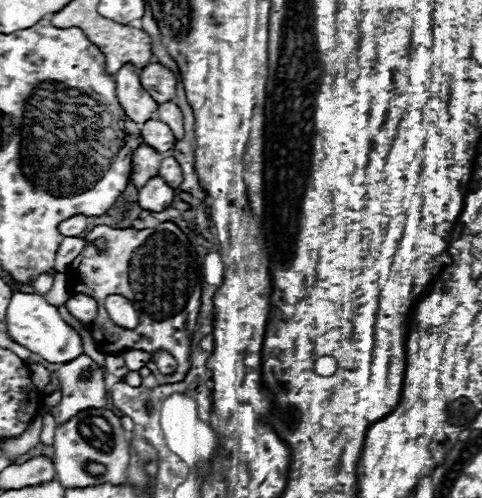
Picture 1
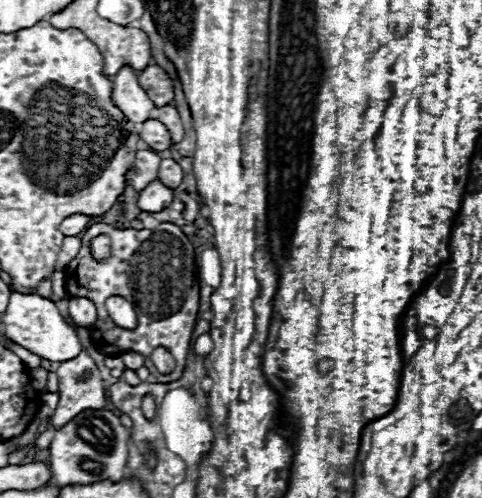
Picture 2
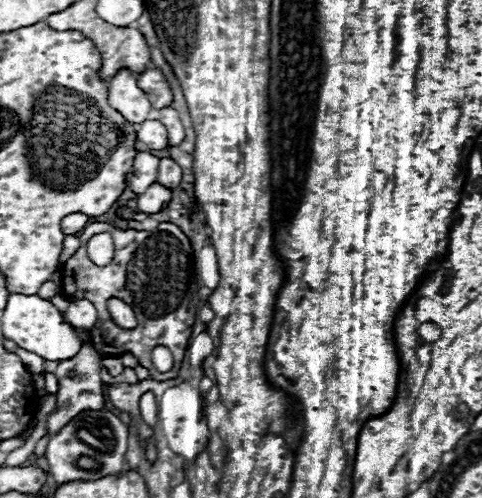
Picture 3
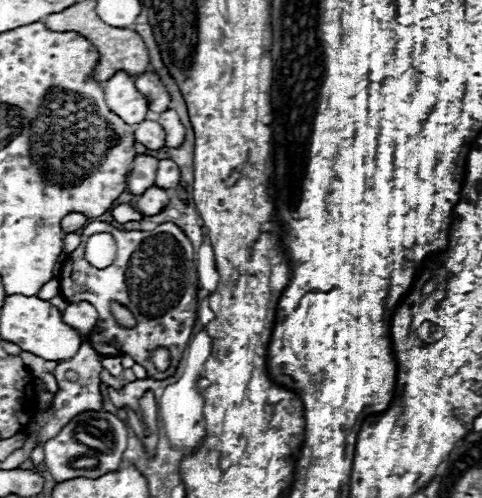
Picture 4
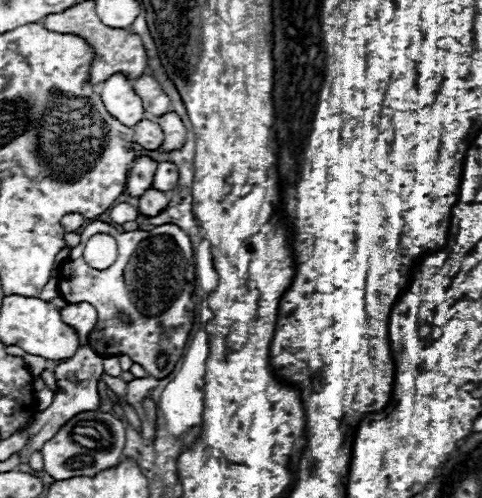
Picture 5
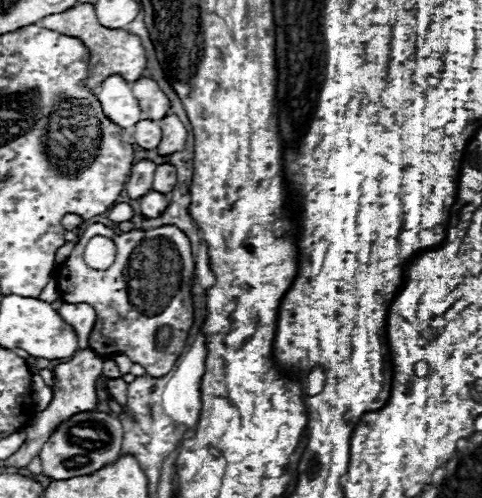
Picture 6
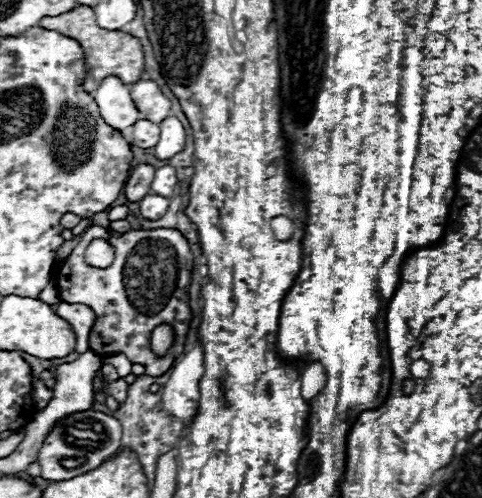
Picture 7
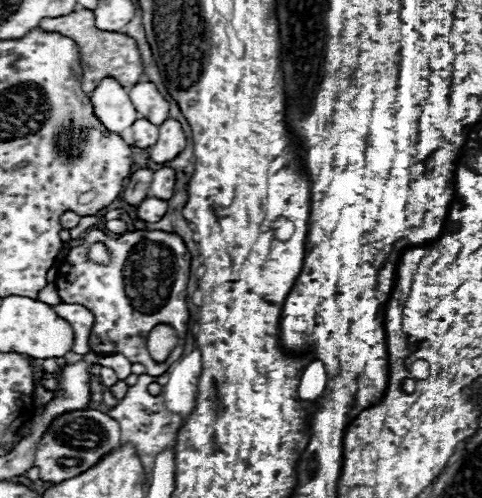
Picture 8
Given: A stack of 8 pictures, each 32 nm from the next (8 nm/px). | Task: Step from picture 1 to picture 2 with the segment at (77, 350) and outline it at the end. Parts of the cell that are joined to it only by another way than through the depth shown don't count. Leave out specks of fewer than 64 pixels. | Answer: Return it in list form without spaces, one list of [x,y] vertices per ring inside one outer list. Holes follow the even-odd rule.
[[[12,292],[8,308],[2,316],[2,322],[4,322],[4,332],[12,342],[24,346],[26,350],[30,350],[32,354],[38,354],[44,360],[66,362],[76,358],[82,352],[82,344],[76,330],[62,320],[58,308],[50,300],[38,294]]]

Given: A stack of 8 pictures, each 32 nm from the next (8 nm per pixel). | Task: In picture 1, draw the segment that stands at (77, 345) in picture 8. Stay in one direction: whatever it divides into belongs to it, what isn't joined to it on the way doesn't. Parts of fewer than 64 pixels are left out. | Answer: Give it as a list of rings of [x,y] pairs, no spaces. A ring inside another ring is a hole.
[[[72,294],[66,308],[80,322],[94,322],[98,314],[98,302],[88,294]]]

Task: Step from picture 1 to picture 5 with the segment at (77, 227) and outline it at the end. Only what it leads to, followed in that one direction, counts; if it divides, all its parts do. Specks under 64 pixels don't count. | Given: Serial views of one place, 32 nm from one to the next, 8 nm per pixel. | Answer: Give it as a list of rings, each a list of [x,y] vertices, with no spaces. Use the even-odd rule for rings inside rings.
[[[66,214],[66,216],[62,218],[62,228],[64,228],[66,232],[76,232],[78,228],[84,226],[84,222],[86,222],[86,218],[84,218],[82,214]]]

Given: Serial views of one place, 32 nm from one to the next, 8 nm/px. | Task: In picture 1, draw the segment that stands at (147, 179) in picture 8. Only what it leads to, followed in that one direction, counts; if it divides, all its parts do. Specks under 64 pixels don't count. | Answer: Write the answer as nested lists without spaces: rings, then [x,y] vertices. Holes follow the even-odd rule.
[[[142,146],[134,152],[130,180],[136,184],[136,188],[142,188],[154,174],[158,174],[160,160],[162,160],[162,156],[150,146]]]

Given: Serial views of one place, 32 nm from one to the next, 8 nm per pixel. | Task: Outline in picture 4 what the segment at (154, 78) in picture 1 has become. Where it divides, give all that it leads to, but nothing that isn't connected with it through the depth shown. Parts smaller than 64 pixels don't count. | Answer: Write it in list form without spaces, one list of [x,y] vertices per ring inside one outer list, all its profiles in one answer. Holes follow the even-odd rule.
[[[144,72],[136,78],[136,86],[138,90],[142,90],[142,94],[146,94],[146,100],[150,102],[150,110],[152,112],[162,112],[170,106],[170,94],[166,90],[166,86],[154,78],[156,72]]]

